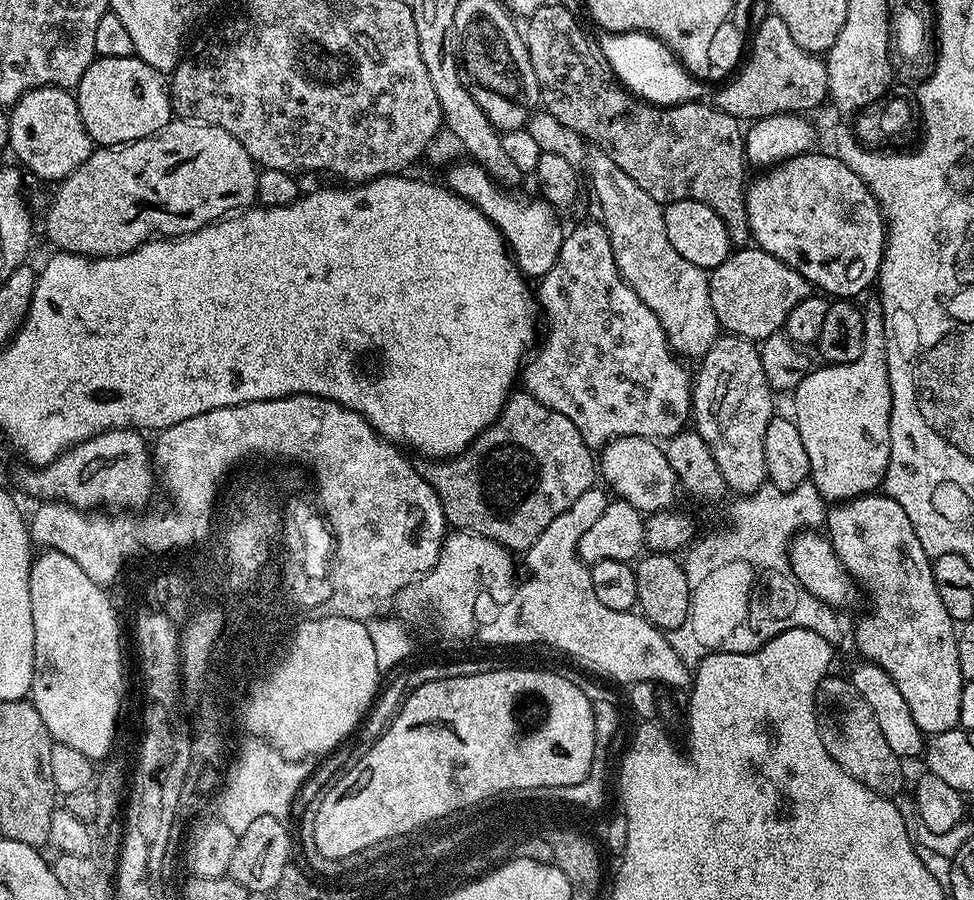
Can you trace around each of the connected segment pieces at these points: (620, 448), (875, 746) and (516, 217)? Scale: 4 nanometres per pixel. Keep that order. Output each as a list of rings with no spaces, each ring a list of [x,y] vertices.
[[[617,436],[615,440],[610,440],[604,445],[598,456],[598,472],[602,480],[604,476],[603,483],[610,489],[611,495],[617,500],[624,500],[630,506],[634,506],[642,514],[671,509],[675,505],[672,503],[676,500],[676,492],[678,493],[676,472],[670,466],[664,448],[656,444],[659,443],[655,439],[646,436]]]
[[[835,674],[825,676],[820,684],[824,687],[824,696],[828,700],[836,700],[836,708],[844,708],[844,716],[836,716],[832,724],[824,724],[824,734],[820,737],[832,756],[840,756],[848,768],[852,768],[852,776],[859,783],[866,785],[873,792],[889,798],[897,794],[896,787],[900,784],[901,757],[896,755],[886,742],[883,732],[875,717],[874,710],[864,696],[854,687],[851,679]]]
[[[456,162],[447,169],[448,180],[447,187],[457,192],[462,199],[469,200],[494,226],[502,235],[504,242],[508,245],[508,251],[511,252],[516,267],[528,278],[539,278],[545,276],[554,266],[558,258],[558,250],[562,246],[566,235],[565,229],[560,229],[560,220],[557,209],[553,208],[542,198],[536,200],[519,200],[518,197],[512,196],[511,191],[505,190],[501,185],[493,180],[492,175],[483,168],[481,164],[475,162]]]

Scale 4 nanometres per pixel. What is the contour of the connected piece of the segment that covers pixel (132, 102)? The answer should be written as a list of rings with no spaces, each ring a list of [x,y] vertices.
[[[137,55],[93,60],[86,74],[82,74],[79,84],[76,85],[74,95],[78,110],[82,114],[82,122],[90,134],[93,145],[96,146],[123,146],[133,144],[135,140],[141,140],[147,136],[155,136],[163,132],[174,116],[170,84],[165,73],[142,62]]]

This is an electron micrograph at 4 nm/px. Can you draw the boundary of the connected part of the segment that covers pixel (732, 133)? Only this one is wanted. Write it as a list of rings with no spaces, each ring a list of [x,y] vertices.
[[[546,2],[541,8],[533,12],[527,17],[526,24],[528,29],[523,29],[524,45],[528,48],[528,57],[530,58],[530,66],[534,66],[534,78],[540,87],[540,104],[543,111],[549,112],[554,118],[558,118],[558,122],[562,122],[562,126],[570,126],[574,131],[580,133],[585,141],[598,141],[599,147],[604,149],[604,152],[610,156],[621,167],[626,174],[630,174],[630,178],[641,182],[649,182],[648,180],[668,180],[668,184],[672,188],[676,188],[675,195],[680,198],[687,198],[694,202],[702,202],[706,206],[710,206],[710,210],[714,210],[714,214],[718,214],[718,218],[722,218],[722,222],[728,231],[728,237],[731,238],[733,245],[744,246],[752,240],[752,231],[750,230],[750,222],[748,221],[748,211],[746,210],[746,179],[744,180],[744,168],[746,169],[746,157],[744,154],[744,137],[741,121],[736,120],[730,114],[726,114],[722,109],[713,106],[711,103],[693,102],[686,104],[675,104],[672,107],[659,107],[653,103],[647,103],[642,99],[637,98],[632,94],[617,79],[612,69],[608,67],[607,61],[601,56],[600,52],[588,41],[586,33],[580,29],[580,24],[576,21],[576,16],[568,8],[563,8],[560,4],[552,4]]]

